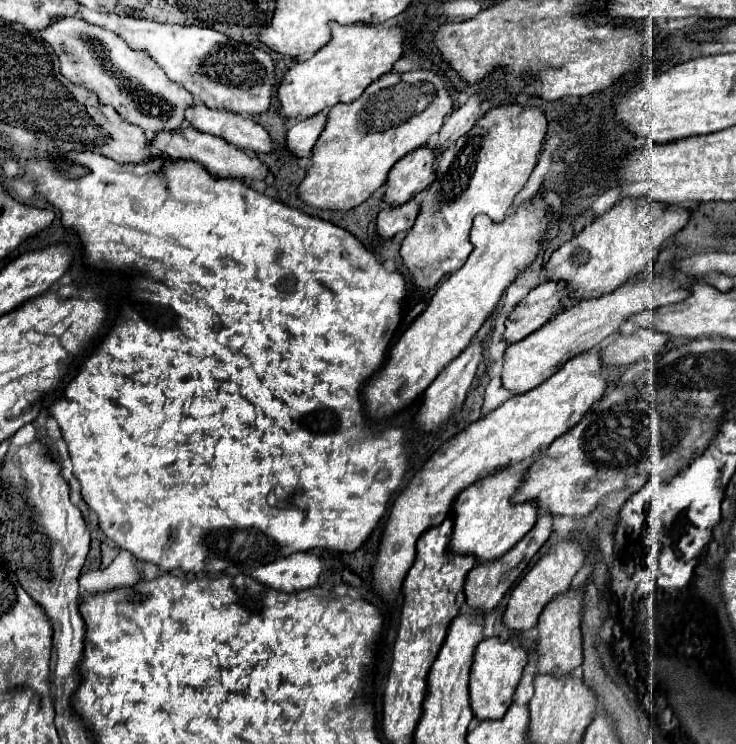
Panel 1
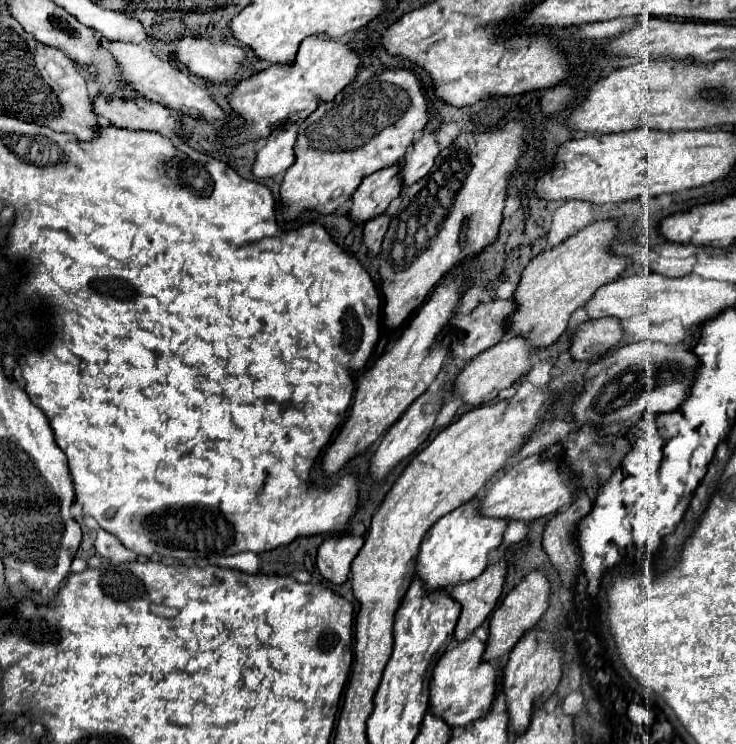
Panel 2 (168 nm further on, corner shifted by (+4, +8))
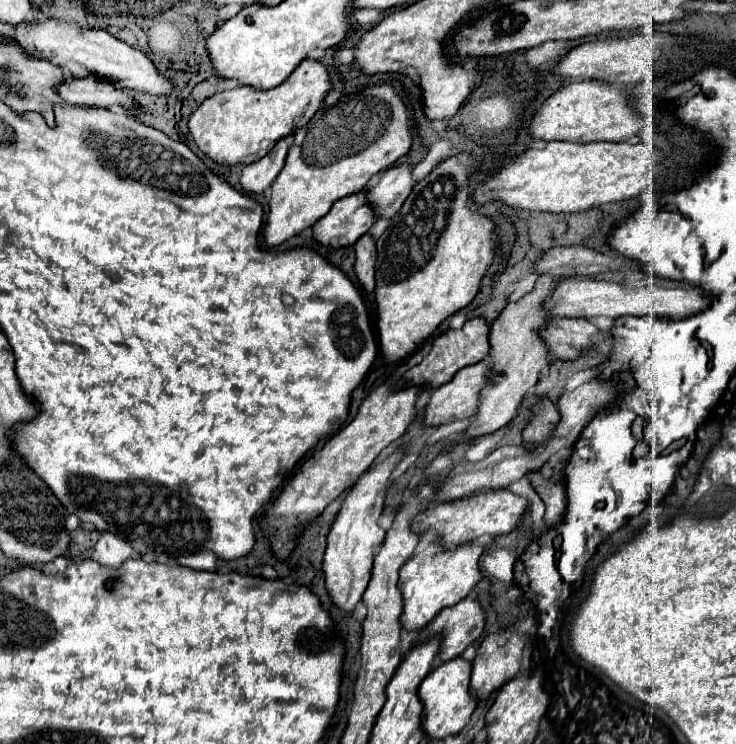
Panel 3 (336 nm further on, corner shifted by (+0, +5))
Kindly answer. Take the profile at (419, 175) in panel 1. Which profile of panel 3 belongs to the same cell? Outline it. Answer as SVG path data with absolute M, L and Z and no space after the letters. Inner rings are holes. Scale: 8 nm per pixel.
M365 191L339 199L331 211L313 225L313 239L333 249L355 245L375 223L375 215L369 209Z

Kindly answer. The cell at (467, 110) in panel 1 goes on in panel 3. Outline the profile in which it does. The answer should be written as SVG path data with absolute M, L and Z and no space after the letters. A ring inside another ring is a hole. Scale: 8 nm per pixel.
M409 165L391 167L383 173L379 183L367 193L367 203L371 203L371 209L377 215L377 219L389 219L401 209L401 203L409 197L413 189L411 171L413 167Z

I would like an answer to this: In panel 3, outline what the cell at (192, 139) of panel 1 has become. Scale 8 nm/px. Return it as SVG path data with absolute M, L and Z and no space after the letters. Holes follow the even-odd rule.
M67 75L59 87L55 87L55 93L71 103L71 105L99 105L105 109L123 109L133 107L131 97L127 97L127 91L113 89L113 85L105 79L99 79L97 75L85 75L81 79L75 79L73 75Z

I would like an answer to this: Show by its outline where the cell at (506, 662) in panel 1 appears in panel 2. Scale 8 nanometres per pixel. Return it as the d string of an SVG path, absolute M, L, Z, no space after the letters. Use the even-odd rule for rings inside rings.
M473 634L467 640L463 640L457 648L447 650L433 670L433 680L429 688L429 708L439 718L445 718L445 722L453 728L467 726L469 722L487 716L487 712L493 706L497 692L497 666L495 662L485 660L483 652L485 642L481 642Z

